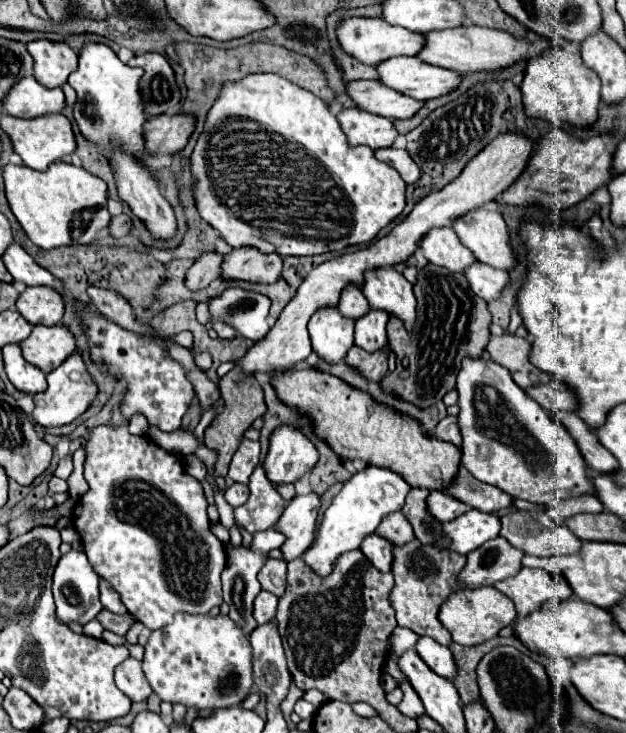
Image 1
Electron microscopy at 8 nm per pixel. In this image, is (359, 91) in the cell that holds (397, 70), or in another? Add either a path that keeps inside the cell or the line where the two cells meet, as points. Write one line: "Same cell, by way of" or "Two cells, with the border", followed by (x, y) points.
Two cells, with the border (378, 79), (389, 88), (394, 88), (397, 92), (402, 92), (404, 95), (422, 100), (424, 103)

